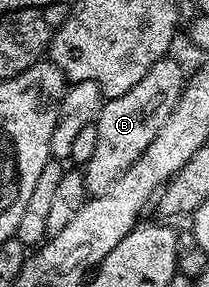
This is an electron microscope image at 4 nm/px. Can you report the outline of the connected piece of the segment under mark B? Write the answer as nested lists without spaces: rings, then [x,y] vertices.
[[[168,56],[157,60],[125,96],[117,96],[104,101],[99,110],[99,116],[93,125],[97,128],[97,149],[93,156],[85,163],[83,179],[88,195],[104,194],[110,186],[117,184],[133,164],[153,144],[153,136],[161,132],[161,124],[169,120],[173,108],[177,108],[179,98],[183,94],[185,85],[185,73],[183,66],[174,56]]]

